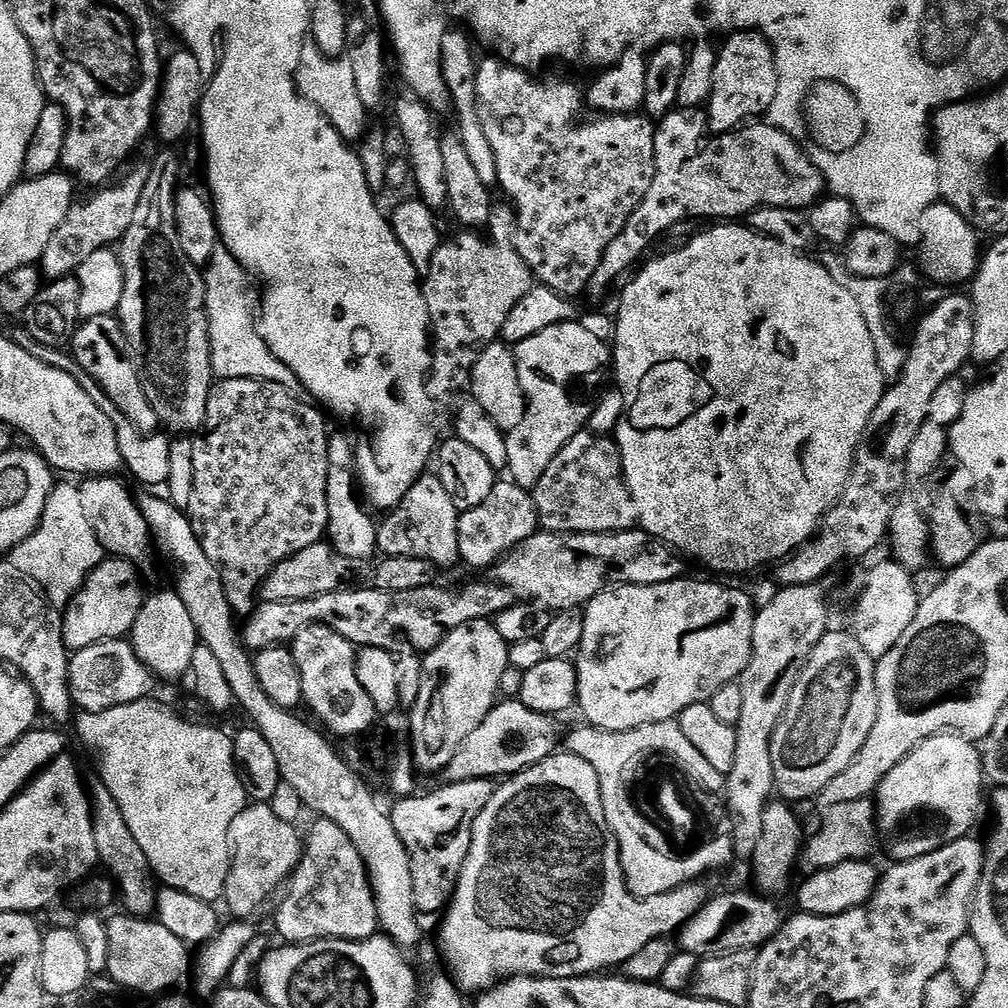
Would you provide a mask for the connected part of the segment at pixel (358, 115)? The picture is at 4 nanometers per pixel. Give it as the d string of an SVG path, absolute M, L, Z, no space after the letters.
M308 42L304 45L300 64L294 75L300 95L315 104L317 110L339 130L345 140L356 142L365 135L366 110L362 106L362 98L358 98L358 89L354 87L354 74L350 70L347 59L324 56L318 51L315 43Z

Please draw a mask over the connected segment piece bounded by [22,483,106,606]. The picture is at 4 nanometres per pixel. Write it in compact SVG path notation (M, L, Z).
M57 483L53 487L50 498L46 502L46 510L40 520L40 525L36 527L36 532L30 534L30 538L24 541L22 551L24 551L25 566L32 568L31 583L44 593L48 603L53 606L64 606L67 605L68 601L73 600L77 590L84 584L84 579L106 559L104 547L98 542L90 522L86 522L86 514L82 510L80 490L75 483Z

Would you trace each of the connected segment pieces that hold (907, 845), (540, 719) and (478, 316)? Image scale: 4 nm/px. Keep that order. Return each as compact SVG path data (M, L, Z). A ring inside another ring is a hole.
M941 734L931 736L926 742L922 742L886 778L874 793L876 806L876 830L879 843L893 857L893 861L913 860L919 856L930 854L944 846L950 846L950 842L958 842L964 836L973 835L972 827L980 816L980 803L985 803L984 764L980 761L980 749L967 736L959 734Z
M504 698L489 712L476 730L460 746L453 760L442 771L447 783L470 782L489 778L507 778L533 768L557 751L556 723L551 716L530 710L518 698Z
M472 230L461 231L461 236L456 236L453 240L445 239L441 243L440 249L434 254L434 258L429 262L426 275L422 280L422 287L424 289L424 297L426 298L426 306L428 307L428 313L430 314L430 376L448 376L447 388L452 388L452 385L463 385L465 381L469 379L474 362L478 358L480 349L486 344L491 344L501 335L501 328L503 323L506 322L506 318L509 317L510 312L514 310L514 306L518 305L518 302L522 301L522 298L531 291L534 287L534 277L532 271L526 266L526 262L522 262L522 258L518 254L515 243L504 232L500 232L496 236L496 241L483 240L480 234L477 234ZM444 336L456 336L456 348L440 348L440 340L444 340Z

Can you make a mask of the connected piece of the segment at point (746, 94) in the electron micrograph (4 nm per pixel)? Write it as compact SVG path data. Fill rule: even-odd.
M733 32L725 40L728 41L719 45L716 54L712 93L706 105L707 127L713 128L716 134L733 131L751 121L752 111L756 108L756 84L774 86L779 80L775 63L768 62L765 68L760 68L756 61L756 43L762 40L760 32Z

